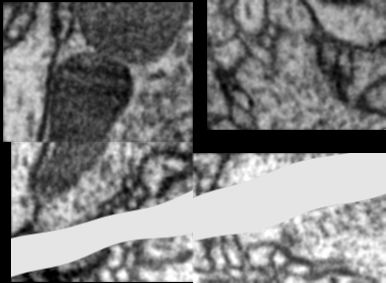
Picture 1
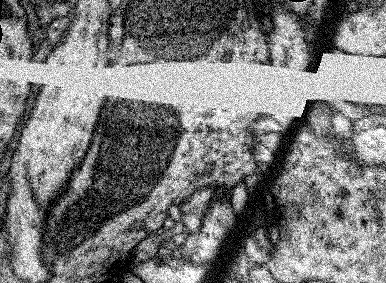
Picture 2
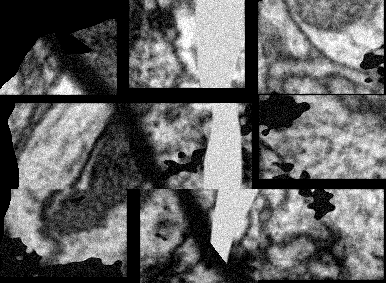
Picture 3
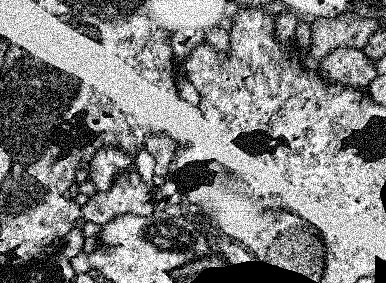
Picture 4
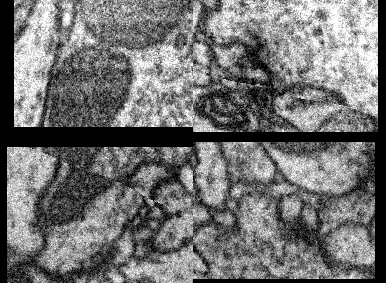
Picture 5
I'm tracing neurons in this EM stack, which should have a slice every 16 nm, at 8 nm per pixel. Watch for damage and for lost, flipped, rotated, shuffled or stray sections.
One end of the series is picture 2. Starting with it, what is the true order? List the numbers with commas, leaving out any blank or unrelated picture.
2, 3, 5, 4, 1

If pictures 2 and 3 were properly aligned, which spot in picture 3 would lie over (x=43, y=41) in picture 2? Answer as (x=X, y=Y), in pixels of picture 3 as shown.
(x=37, y=83)

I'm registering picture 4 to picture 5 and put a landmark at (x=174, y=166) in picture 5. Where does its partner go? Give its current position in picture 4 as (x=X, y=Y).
(x=132, y=152)

